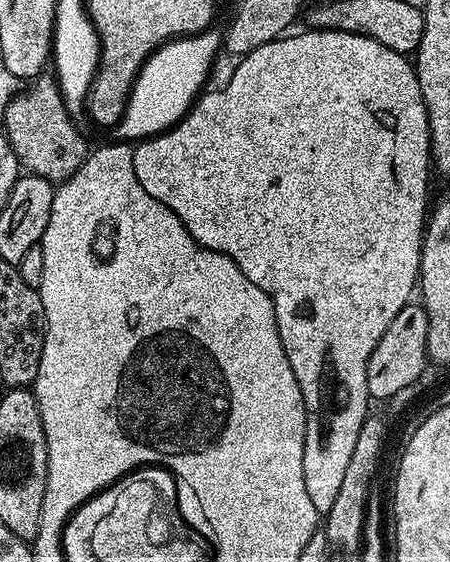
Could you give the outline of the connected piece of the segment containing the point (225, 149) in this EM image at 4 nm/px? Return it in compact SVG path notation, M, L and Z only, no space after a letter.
M312 29L307 32L296 33L293 37L281 35L275 41L262 43L262 47L243 54L237 60L240 62L237 63L236 70L229 75L228 82L217 91L216 97L212 93L207 93L207 91L201 92L196 97L192 107L175 125L169 129L165 129L164 132L157 133L151 140L141 140L133 148L132 158L134 159L134 175L138 175L138 183L142 183L142 191L146 195L150 195L161 207L174 211L177 222L183 225L185 233L188 233L193 241L198 242L203 248L213 249L221 257L230 258L232 264L240 268L240 273L246 275L246 279L250 283L254 283L256 288L261 289L264 292L264 296L270 298L272 301L274 328L276 328L280 336L280 348L288 360L288 369L294 371L298 399L304 404L304 410L306 411L306 439L304 440L304 450L302 451L302 479L306 479L306 495L310 495L310 503L314 503L314 511L318 515L324 515L330 511L334 499L337 498L337 492L341 486L345 468L349 464L350 455L354 450L354 443L356 443L356 439L358 438L358 431L360 431L364 419L370 413L370 410L368 410L370 398L368 388L365 385L366 363L370 359L374 347L378 345L378 339L382 339L382 335L386 333L386 327L390 327L390 323L394 323L394 315L398 315L398 311L402 311L413 300L414 290L418 285L420 275L420 242L424 239L426 210L429 208L428 173L430 174L430 154L428 151L428 120L416 83L416 71L413 62L405 54L390 51L388 47L382 47L382 43L378 43L369 37L360 38L353 33L343 33L342 31L334 31L333 29Z

